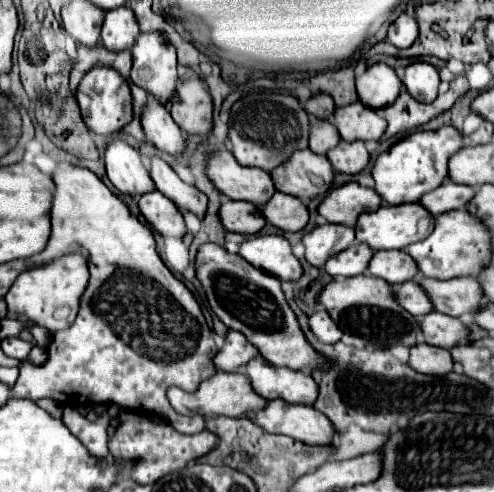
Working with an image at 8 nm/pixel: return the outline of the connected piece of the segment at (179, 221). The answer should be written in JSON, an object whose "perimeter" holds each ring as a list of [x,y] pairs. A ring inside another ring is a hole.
{"perimeter":[[[149,192],[139,198],[139,210],[145,216],[145,220],[161,234],[161,236],[173,236],[183,238],[187,234],[187,226],[183,220],[183,214],[179,208],[165,198],[161,192]]]}

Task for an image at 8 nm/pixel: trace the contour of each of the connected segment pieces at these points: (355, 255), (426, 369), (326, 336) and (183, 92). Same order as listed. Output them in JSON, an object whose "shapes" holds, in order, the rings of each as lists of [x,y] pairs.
{"shapes":[[[[355,242],[347,250],[329,258],[327,264],[325,264],[325,270],[335,278],[337,276],[345,276],[345,278],[357,276],[357,274],[367,272],[367,266],[369,266],[371,258],[373,258],[373,250],[369,248],[369,244]]],[[[417,344],[411,348],[409,366],[421,374],[445,376],[445,374],[453,372],[455,362],[453,362],[449,350],[429,346],[429,344]]],[[[317,308],[317,312],[309,318],[309,324],[311,324],[311,330],[315,332],[317,338],[321,338],[325,344],[333,344],[333,342],[339,342],[343,332],[339,330],[339,326],[331,320],[331,316],[325,312],[325,308]]],[[[199,78],[187,80],[177,88],[169,112],[187,134],[209,136],[213,130],[213,102]]]]}

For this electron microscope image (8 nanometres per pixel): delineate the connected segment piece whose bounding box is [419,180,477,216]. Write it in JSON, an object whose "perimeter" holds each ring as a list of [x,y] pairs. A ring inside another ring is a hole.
{"perimeter":[[[445,182],[441,184],[437,190],[425,194],[419,202],[431,210],[433,216],[439,216],[443,212],[449,210],[459,210],[465,208],[469,204],[469,200],[475,196],[477,188],[473,186],[465,186],[465,184],[457,184],[457,182]]]}

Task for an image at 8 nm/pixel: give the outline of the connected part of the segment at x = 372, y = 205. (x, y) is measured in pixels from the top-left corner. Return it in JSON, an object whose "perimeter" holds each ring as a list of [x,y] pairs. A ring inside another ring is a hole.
{"perimeter":[[[347,182],[333,188],[319,204],[319,214],[327,222],[337,222],[345,226],[355,226],[359,214],[373,212],[381,206],[381,196],[373,188],[365,188],[357,182]]]}

